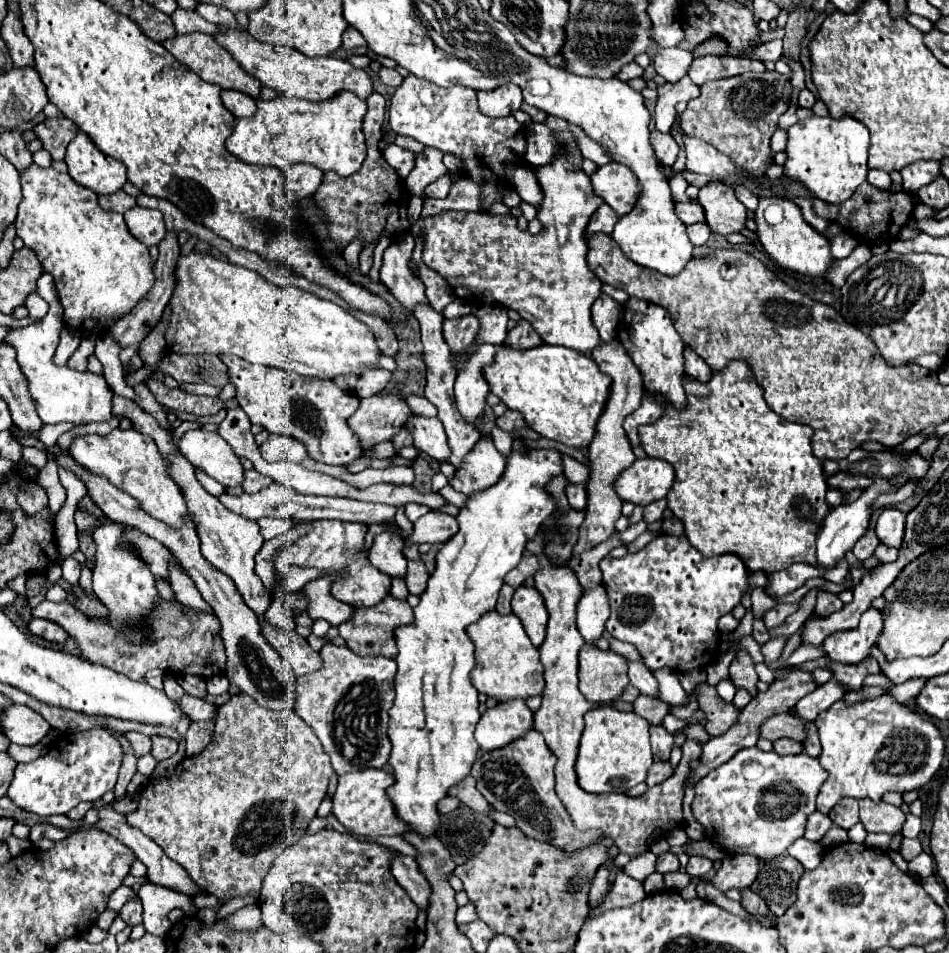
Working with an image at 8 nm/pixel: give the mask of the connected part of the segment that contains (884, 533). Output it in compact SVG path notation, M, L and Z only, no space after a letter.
M884 508L876 522L876 534L878 534L880 542L886 546L900 548L902 538L904 538L904 522L906 522L904 512L900 512L896 508Z

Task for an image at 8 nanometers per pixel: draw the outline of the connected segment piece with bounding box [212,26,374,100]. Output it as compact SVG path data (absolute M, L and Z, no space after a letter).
M220 26L218 34L212 34L220 46L224 46L238 62L240 66L252 74L256 80L260 80L262 86L274 88L282 94L306 98L306 100L328 100L340 90L350 90L360 98L366 98L374 88L372 80L364 70L354 68L346 60L332 58L332 56L320 56L320 58L308 58L302 52L296 52L296 48L288 46L272 46L264 44L256 38L252 38L246 30L240 28L224 28Z

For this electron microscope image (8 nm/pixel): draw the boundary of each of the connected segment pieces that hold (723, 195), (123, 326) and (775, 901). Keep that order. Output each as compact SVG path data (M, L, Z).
M710 182L700 190L698 202L706 212L706 224L712 232L728 236L746 228L746 206L736 198L734 188L722 182Z
M166 232L166 238L158 244L160 248L160 256L156 260L156 284L152 286L150 294L146 296L146 302L140 302L140 306L136 306L128 316L124 316L120 322L116 322L112 328L110 328L110 334L112 338L122 346L132 346L132 344L140 344L148 332L152 332L152 328L158 324L158 320L162 318L162 312L168 304L168 300L172 298L174 294L174 288L176 288L176 276L174 276L174 270L176 270L176 260L180 256L180 246L178 246L178 234L176 232Z
M792 856L776 858L772 862L766 862L760 868L750 888L760 898L764 898L772 914L782 916L796 900L796 886L802 872L804 872L804 866Z

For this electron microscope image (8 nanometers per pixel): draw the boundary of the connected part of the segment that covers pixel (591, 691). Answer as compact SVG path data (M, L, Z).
M594 646L580 650L578 678L578 688L590 702L616 700L630 682L626 658L612 650L602 652Z

